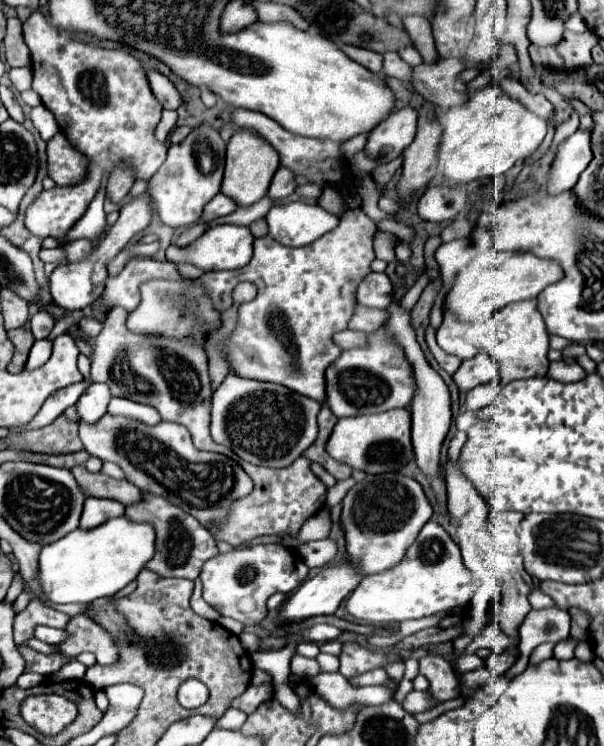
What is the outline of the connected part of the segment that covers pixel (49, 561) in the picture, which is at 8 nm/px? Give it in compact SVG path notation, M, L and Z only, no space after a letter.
M117 516L107 520L105 524L99 524L97 528L77 528L69 532L65 538L43 546L39 556L39 584L43 586L47 598L55 604L69 604L69 602L81 602L91 604L97 598L109 598L117 594L121 588L125 588L129 582L133 582L139 572L145 568L145 564L155 554L155 528L149 522L133 522L127 516Z

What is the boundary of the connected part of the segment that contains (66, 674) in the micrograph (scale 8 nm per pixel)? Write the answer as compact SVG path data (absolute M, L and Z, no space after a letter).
M69 660L67 664L63 664L61 666L61 670L59 672L55 672L49 680L53 680L53 682L65 682L65 680L75 680L75 678L81 678L83 674L85 674L85 666L81 664L81 662L77 662L77 660Z

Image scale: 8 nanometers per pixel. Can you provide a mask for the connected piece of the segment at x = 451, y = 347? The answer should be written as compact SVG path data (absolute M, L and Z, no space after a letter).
M445 312L443 322L437 330L437 344L447 352L447 354L455 354L461 360L473 358L477 354L477 348L469 342L465 342L465 330L469 328L469 322L461 322L457 320L457 316L453 316L451 312Z

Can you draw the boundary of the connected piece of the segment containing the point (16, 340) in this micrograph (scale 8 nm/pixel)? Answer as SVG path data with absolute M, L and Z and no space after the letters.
M17 328L17 330L9 332L9 340L15 346L15 354L13 354L13 360L9 362L7 368L11 368L11 372L21 372L21 368L23 368L23 364L27 360L27 354L29 354L33 342L35 342L35 338L25 328Z

